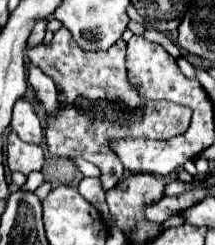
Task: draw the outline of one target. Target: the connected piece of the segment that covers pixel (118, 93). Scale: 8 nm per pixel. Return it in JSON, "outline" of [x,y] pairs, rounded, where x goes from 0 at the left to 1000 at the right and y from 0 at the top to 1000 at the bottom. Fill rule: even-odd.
{"outline":[[[284,110],[228,184],[181,176],[172,192],[135,192],[116,224],[144,257],[163,257],[191,290],[209,290],[247,331],[284,355],[312,429],[265,453],[256,478],[219,486],[219,608],[247,633],[293,641],[386,641],[470,690],[479,771],[507,780],[563,731],[572,682],[544,633],[507,616],[507,559],[619,551],[674,567],[795,567],[870,535],[888,494],[888,445],[730,412],[693,420],[656,404],[637,371],[619,371],[591,290],[581,290],[581,167],[553,159],[498,208],[386,208],[330,151],[330,135]]]}

